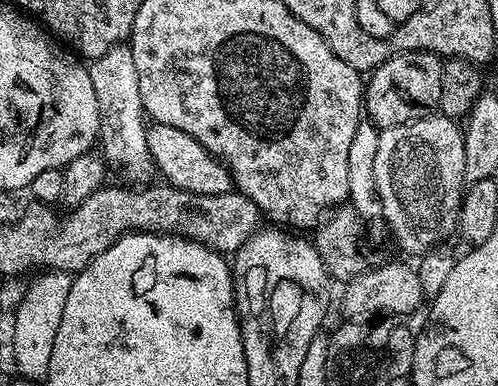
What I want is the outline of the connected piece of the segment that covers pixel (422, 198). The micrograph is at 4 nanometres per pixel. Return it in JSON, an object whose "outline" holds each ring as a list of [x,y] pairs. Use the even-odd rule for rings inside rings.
{"outline":[[[442,114],[422,116],[419,120],[405,122],[380,131],[377,158],[373,162],[373,178],[377,178],[377,194],[383,207],[382,217],[387,222],[390,235],[407,252],[422,254],[438,249],[457,232],[459,207],[465,191],[465,142],[463,128]]]}

